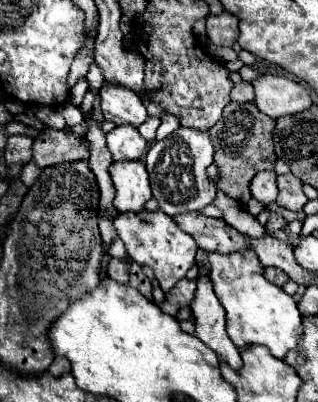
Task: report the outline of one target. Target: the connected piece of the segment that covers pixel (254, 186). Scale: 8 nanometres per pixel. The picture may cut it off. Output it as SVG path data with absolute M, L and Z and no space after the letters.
M260 172L252 178L250 182L252 198L256 198L260 204L268 206L270 202L276 200L278 186L276 186L276 174L274 172Z

